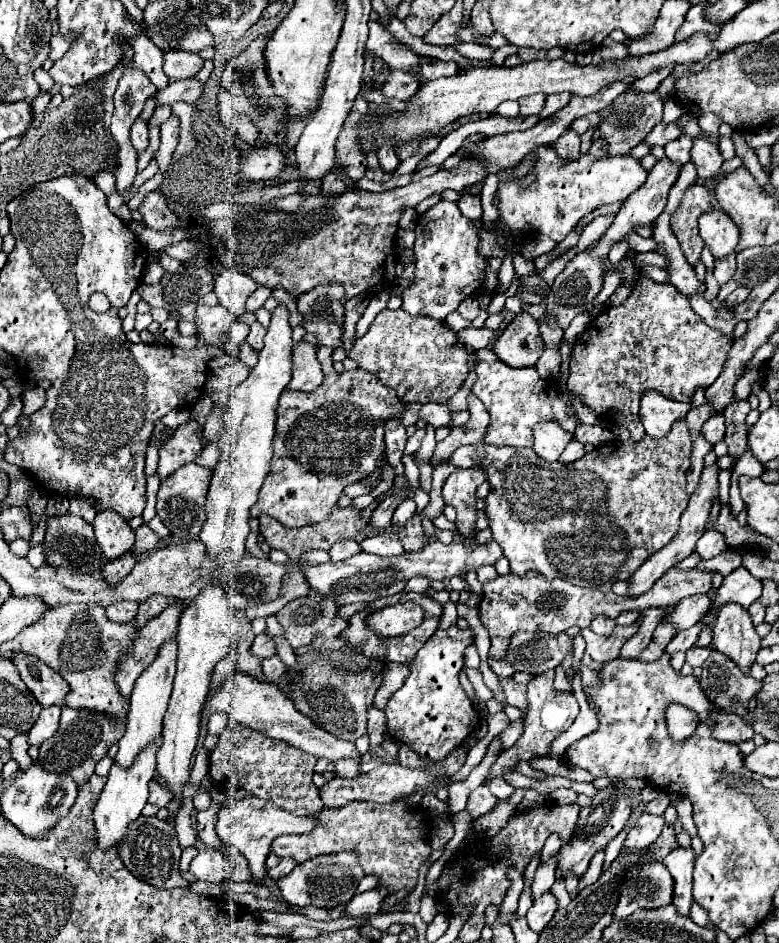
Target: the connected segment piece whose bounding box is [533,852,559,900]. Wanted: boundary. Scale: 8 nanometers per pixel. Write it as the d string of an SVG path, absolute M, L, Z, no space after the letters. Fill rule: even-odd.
M557 852L549 858L549 860L543 860L535 872L535 878L533 878L533 900L537 896L541 896L543 892L547 892L553 882L555 882L555 864L557 864Z

